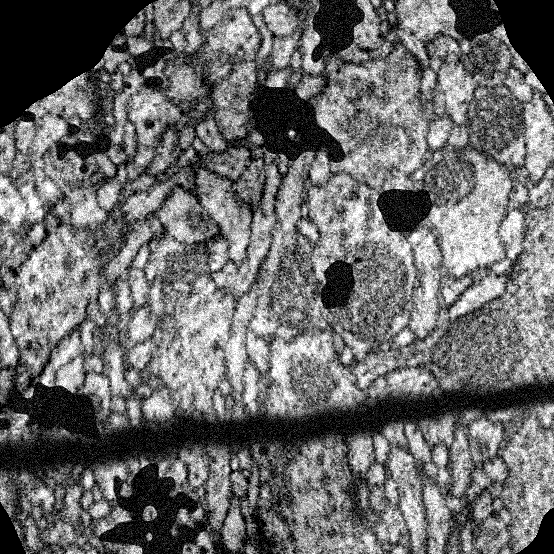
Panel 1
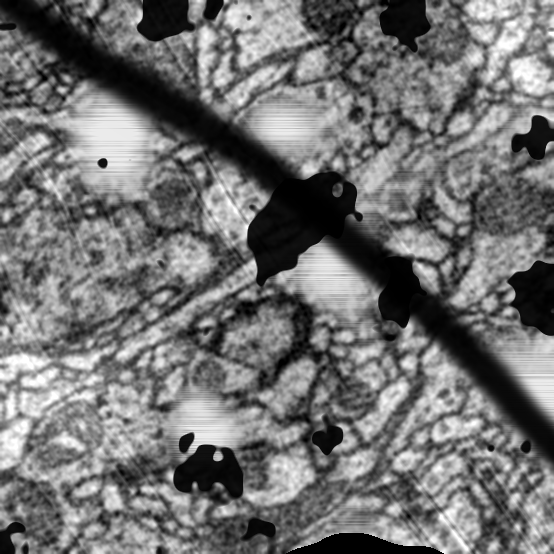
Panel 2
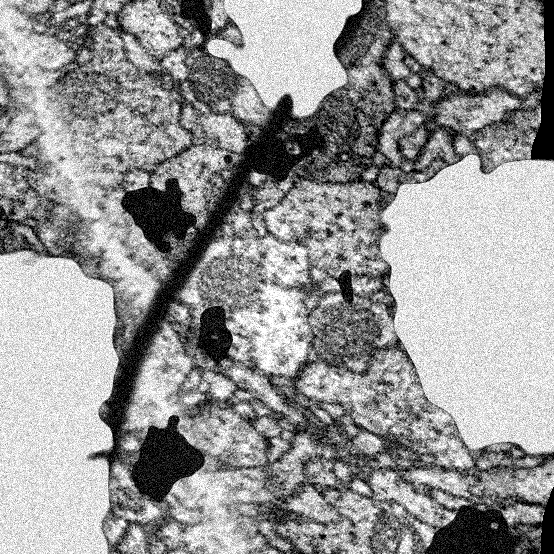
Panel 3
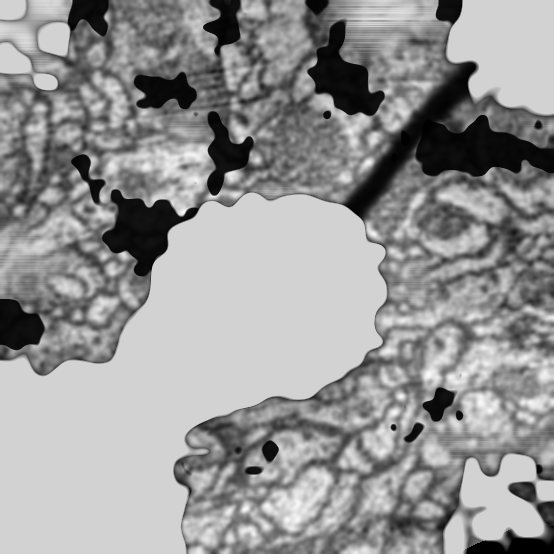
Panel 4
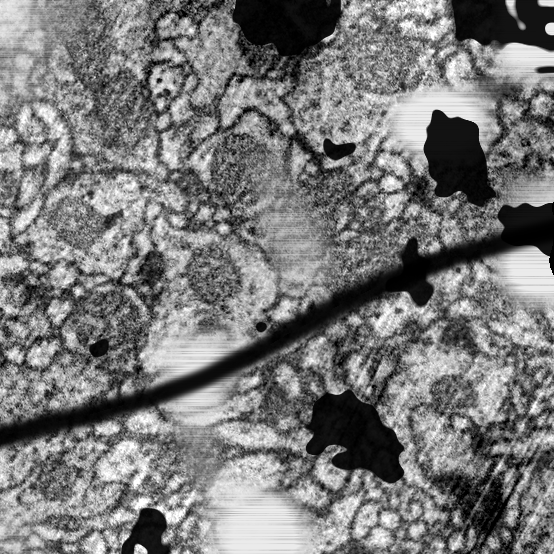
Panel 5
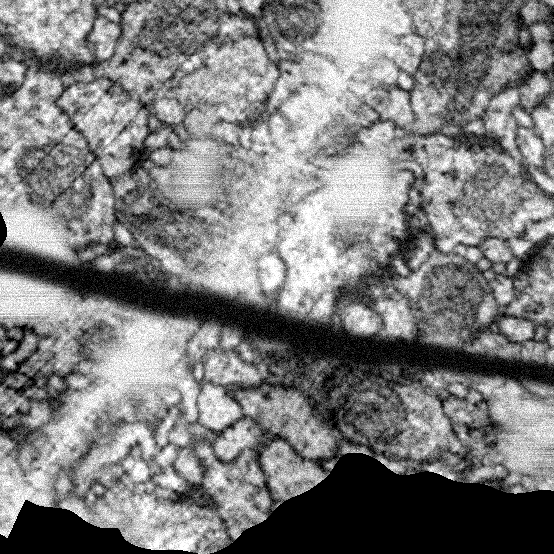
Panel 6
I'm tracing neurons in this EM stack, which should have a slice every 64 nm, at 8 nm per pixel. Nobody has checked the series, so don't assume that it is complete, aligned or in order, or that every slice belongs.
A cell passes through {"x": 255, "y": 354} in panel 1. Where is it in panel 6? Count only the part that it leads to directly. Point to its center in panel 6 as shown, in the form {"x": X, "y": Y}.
{"x": 272, "y": 274}

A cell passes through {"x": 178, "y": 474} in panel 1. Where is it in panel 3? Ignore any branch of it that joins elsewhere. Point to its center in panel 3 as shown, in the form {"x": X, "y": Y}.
{"x": 309, "y": 505}

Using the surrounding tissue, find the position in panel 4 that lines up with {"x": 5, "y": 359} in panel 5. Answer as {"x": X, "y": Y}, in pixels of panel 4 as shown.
{"x": 62, "y": 319}

